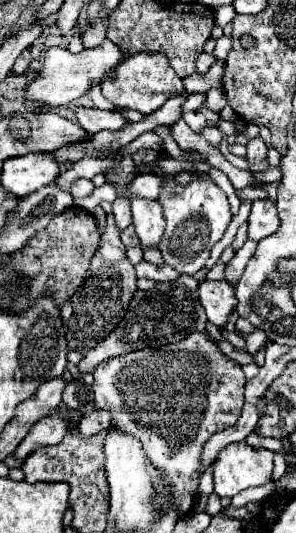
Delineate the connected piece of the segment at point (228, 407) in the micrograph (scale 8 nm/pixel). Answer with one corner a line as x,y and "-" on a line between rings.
195,333
187,335
183,341
175,345
165,345
159,349
141,349
105,361
95,369
93,377
95,377
93,391
97,409
111,411
113,427
141,441
149,461
157,469
167,473
171,493
175,495
175,503
179,507
179,515
181,517
189,515
195,505
195,491
199,485
199,469
201,469
199,455
203,451
205,441
213,433
233,427
241,415
243,387
247,381
241,365
225,357
207,335

